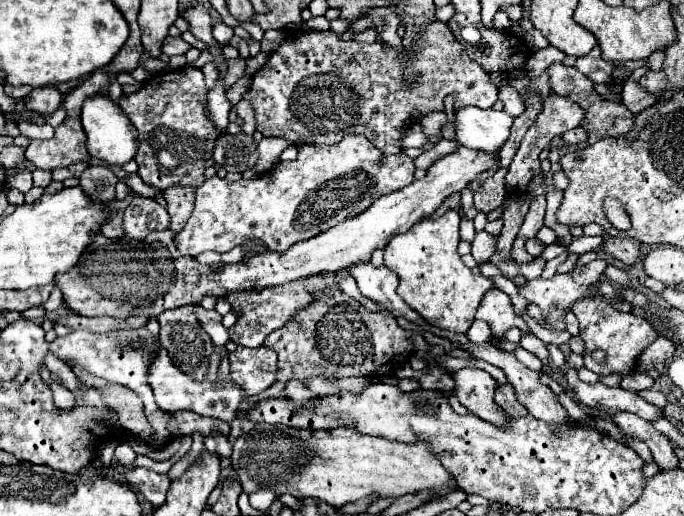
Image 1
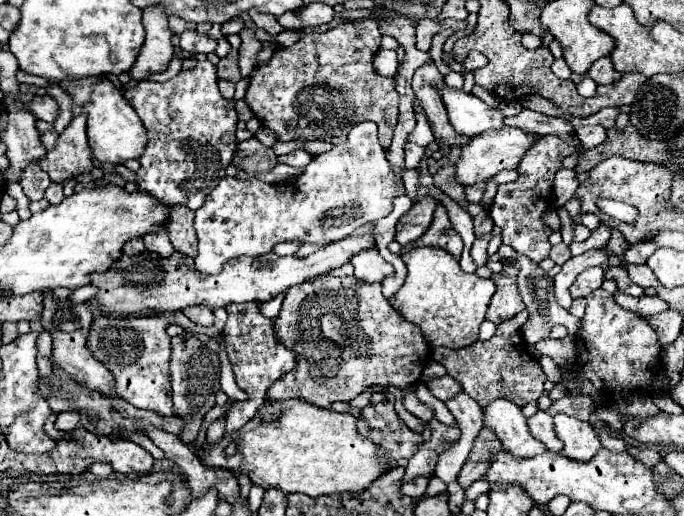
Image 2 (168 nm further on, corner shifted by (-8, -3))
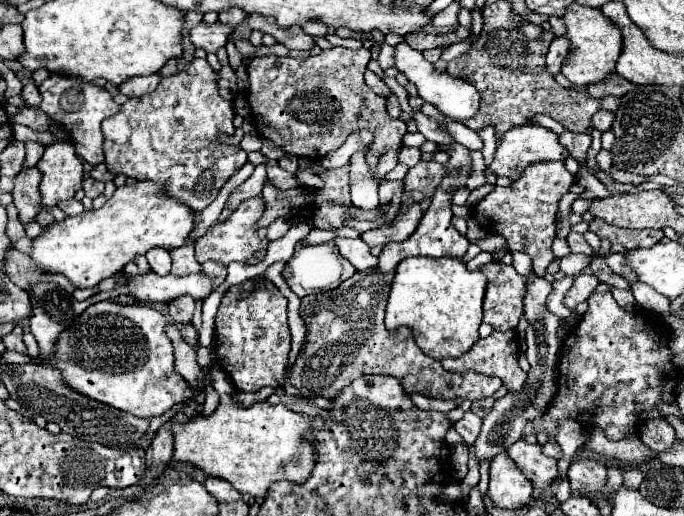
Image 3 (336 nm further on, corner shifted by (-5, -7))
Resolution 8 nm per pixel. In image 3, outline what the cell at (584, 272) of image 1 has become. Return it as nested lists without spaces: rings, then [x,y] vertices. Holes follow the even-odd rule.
[[[580,273],[576,279],[574,279],[574,285],[570,287],[568,295],[564,297],[564,305],[568,309],[574,309],[578,303],[586,301],[598,287],[598,279],[590,273]]]

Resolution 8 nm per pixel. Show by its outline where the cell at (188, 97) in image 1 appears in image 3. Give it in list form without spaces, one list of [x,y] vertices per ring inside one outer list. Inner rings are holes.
[[[194,59],[188,65],[188,71],[176,73],[160,81],[156,91],[144,97],[128,99],[114,117],[104,119],[104,157],[106,167],[116,175],[126,175],[136,181],[154,181],[164,185],[170,197],[184,201],[192,211],[202,211],[208,207],[224,183],[248,161],[248,153],[240,147],[220,147],[218,133],[234,133],[234,107],[230,101],[224,101],[218,93],[218,73],[208,65],[206,59]]]

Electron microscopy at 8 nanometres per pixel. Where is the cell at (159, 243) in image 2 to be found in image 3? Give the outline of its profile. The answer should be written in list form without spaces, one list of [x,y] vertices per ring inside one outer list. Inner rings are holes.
[[[150,249],[146,253],[146,259],[150,263],[150,269],[156,271],[156,275],[168,275],[170,273],[170,255],[166,249]]]

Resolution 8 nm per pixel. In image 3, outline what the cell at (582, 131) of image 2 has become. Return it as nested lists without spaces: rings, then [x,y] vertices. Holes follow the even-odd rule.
[[[598,111],[598,113],[592,117],[592,127],[594,127],[594,129],[600,129],[600,131],[604,133],[604,131],[610,129],[612,121],[614,121],[614,113],[610,113],[610,111]]]

